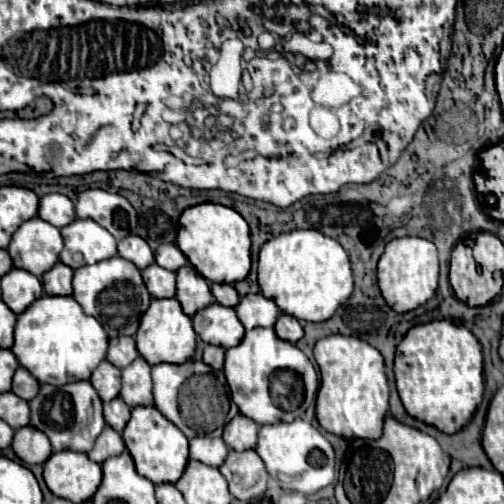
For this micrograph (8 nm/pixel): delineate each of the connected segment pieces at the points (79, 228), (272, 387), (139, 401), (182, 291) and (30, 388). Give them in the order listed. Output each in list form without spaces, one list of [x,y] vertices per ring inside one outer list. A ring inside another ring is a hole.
[[[75,219],[71,225],[63,227],[61,233],[65,241],[61,261],[73,269],[79,267],[79,263],[73,259],[75,253],[81,253],[85,263],[99,263],[111,257],[121,257],[115,237],[93,219]]]
[[[255,327],[245,333],[237,347],[225,351],[225,377],[231,399],[239,411],[259,425],[293,421],[315,403],[319,377],[307,355],[293,343],[277,337],[275,329]]]
[[[137,357],[129,367],[123,369],[123,389],[121,399],[127,401],[129,407],[153,405],[151,393],[151,367],[143,357]]]
[[[185,265],[177,271],[177,301],[183,305],[183,311],[193,317],[197,311],[213,303],[209,281],[199,275],[193,265]]]
[[[19,367],[13,381],[13,393],[25,401],[31,401],[39,393],[39,381],[25,367]]]

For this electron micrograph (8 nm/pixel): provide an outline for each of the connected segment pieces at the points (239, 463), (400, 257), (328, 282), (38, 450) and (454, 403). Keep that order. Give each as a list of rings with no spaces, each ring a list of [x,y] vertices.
[[[229,451],[219,471],[227,479],[231,495],[237,499],[255,499],[267,489],[269,475],[255,451]]]
[[[421,237],[393,239],[391,243],[387,243],[385,253],[379,259],[377,279],[387,305],[393,307],[397,313],[407,313],[427,303],[435,295],[439,281],[439,259],[435,243]]]
[[[307,229],[307,231],[289,231],[281,233],[279,237],[269,239],[259,251],[259,287],[267,299],[273,299],[277,307],[293,315],[301,321],[327,321],[333,317],[339,305],[343,305],[353,291],[353,275],[351,275],[351,261],[347,251],[341,247],[339,241],[323,235],[321,231]]]
[[[23,427],[15,433],[13,439],[13,451],[17,453],[17,457],[25,463],[45,463],[49,459],[51,451],[51,443],[47,439],[47,435],[35,427]]]
[[[441,319],[407,331],[395,355],[395,379],[407,413],[443,433],[461,431],[483,399],[483,353],[477,337],[459,323]]]

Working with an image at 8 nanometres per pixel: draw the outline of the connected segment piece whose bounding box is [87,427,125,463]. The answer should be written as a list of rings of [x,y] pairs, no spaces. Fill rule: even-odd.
[[[111,427],[103,429],[103,433],[97,437],[95,447],[91,449],[91,453],[87,453],[91,457],[91,461],[95,463],[103,463],[109,457],[121,455],[125,451],[125,443],[121,439],[121,435],[117,431],[113,431]]]

